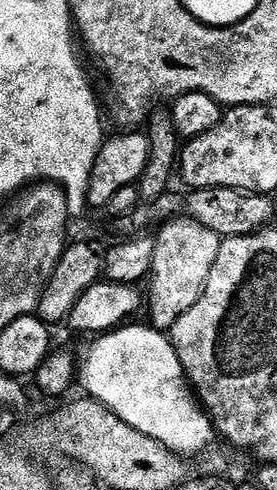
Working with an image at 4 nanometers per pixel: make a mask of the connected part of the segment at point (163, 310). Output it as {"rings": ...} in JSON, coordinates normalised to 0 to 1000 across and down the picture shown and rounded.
{"rings":[[[671,447],[603,467],[556,498],[538,563],[545,578],[545,655],[578,676],[614,676],[733,606],[762,555],[783,537],[798,486],[747,467],[729,451]]]}

